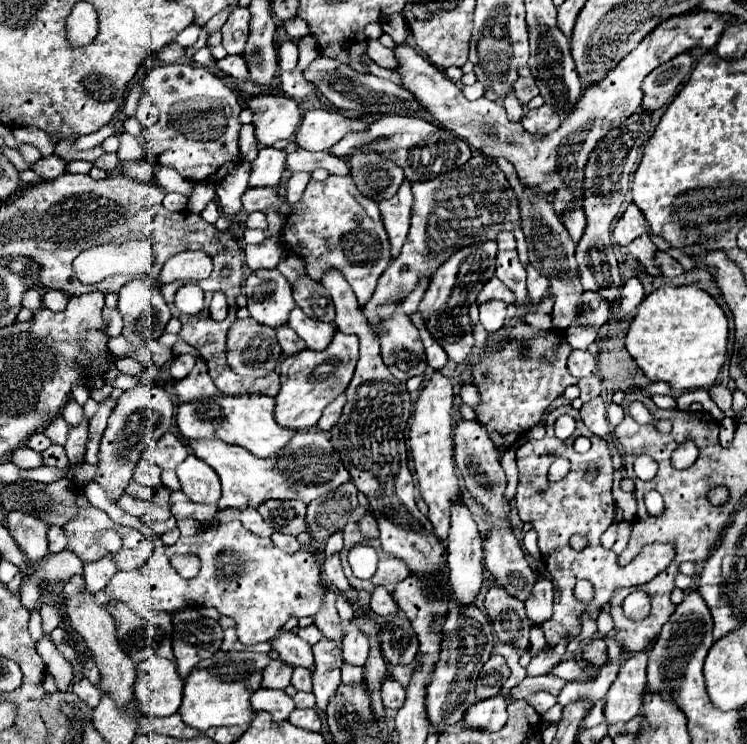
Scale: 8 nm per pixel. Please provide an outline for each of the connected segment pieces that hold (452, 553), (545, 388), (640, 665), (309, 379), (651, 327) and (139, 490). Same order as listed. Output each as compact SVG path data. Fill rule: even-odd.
M457 500L455 504L451 504L451 530L449 530L447 544L449 544L447 562L449 562L449 570L451 570L449 584L453 588L453 596L461 604L473 604L477 598L477 592L481 588L481 580L483 580L483 562L481 562L483 550L481 550L481 536L477 530L477 522L463 500Z
M517 322L513 332L501 342L501 348L489 356L483 356L481 362L473 366L473 378L477 380L477 388L483 396L483 402L477 406L477 418L483 420L483 426L487 426L487 432L493 440L493 444L503 452L513 442L505 442L507 434L523 434L535 424L539 424L541 414L547 410L547 406L561 396L561 392L569 384L577 384L577 378L573 378L567 372L567 356L571 354L571 346L557 330L537 330L533 326L527 326L525 322Z
M637 652L635 656L627 658L611 684L607 696L605 696L605 718L609 724L617 722L629 722L633 716L637 716L643 708L643 690L647 686L647 652Z
M335 330L335 336L331 344L321 350L301 350L291 356L285 356L279 366L281 374L281 390L275 396L275 420L291 430L307 430L313 428L323 414L323 408L335 400L339 394L345 392L345 388L351 382L355 364L359 354L359 338L355 334L343 334Z
M695 284L661 286L637 308L625 346L649 380L663 380L677 392L715 384L727 356L729 320L717 300Z
M131 482L125 492L127 492L129 496L133 496L133 498L139 498L139 500L147 500L147 502L153 500L153 490L147 488L147 486L141 486L139 482Z

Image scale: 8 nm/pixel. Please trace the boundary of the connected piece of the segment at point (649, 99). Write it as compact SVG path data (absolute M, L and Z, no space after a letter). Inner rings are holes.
M681 52L679 56L671 58L667 64L661 64L647 76L643 82L643 108L657 110L667 104L675 94L677 88L691 76L695 66L695 58L691 52Z

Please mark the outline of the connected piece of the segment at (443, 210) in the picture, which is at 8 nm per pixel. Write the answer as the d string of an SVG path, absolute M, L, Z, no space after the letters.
M473 156L467 164L449 174L427 182L413 182L411 186L415 204L407 242L403 244L399 256L393 258L387 270L379 276L377 290L363 306L363 316L367 316L375 332L379 330L383 316L391 316L395 308L411 294L411 290L419 284L419 278L433 276L433 272L437 272L437 268L457 250L481 240L495 240L501 230L513 232L515 228L521 228L517 196L497 162L487 156Z

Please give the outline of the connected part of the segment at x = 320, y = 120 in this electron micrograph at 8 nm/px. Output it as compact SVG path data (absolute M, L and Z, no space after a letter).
M311 110L303 116L303 122L295 134L295 142L307 150L329 150L347 132L367 130L369 124L353 120L337 110Z

